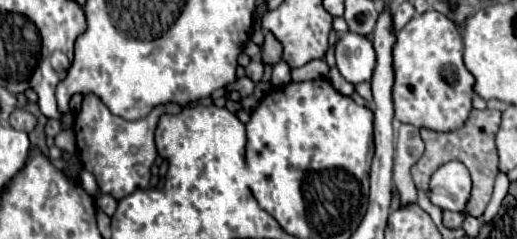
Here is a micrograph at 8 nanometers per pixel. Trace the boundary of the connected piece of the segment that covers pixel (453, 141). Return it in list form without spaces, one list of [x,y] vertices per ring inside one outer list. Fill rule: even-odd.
[[[473,110],[465,122],[465,126],[457,132],[433,132],[433,130],[421,130],[421,138],[425,142],[425,154],[421,156],[421,160],[411,168],[411,176],[415,180],[415,186],[421,190],[427,190],[429,178],[431,174],[447,164],[449,160],[459,160],[463,164],[467,164],[471,178],[473,178],[473,192],[471,192],[471,200],[467,204],[467,212],[471,216],[481,216],[491,200],[493,194],[493,182],[497,176],[497,148],[495,148],[495,134],[497,134],[497,126],[501,122],[501,112],[499,110]]]

